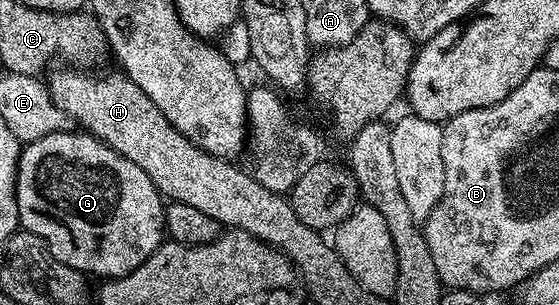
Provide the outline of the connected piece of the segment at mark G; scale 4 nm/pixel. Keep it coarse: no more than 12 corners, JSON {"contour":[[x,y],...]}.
{"contour":[[81,130],[18,156],[18,223],[60,262],[126,276],[164,197]]}

